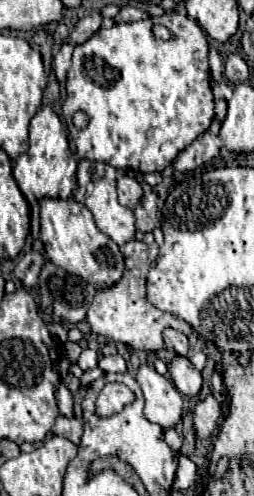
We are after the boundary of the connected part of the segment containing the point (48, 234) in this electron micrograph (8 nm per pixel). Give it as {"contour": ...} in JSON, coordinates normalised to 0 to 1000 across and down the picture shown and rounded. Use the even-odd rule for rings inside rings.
{"contour":[[[161,401],[161,486],[201,530],[264,542],[280,554],[327,558],[382,583],[445,579],[484,554],[492,534],[476,502],[382,462],[358,425],[327,409],[303,413],[287,401]]]}

